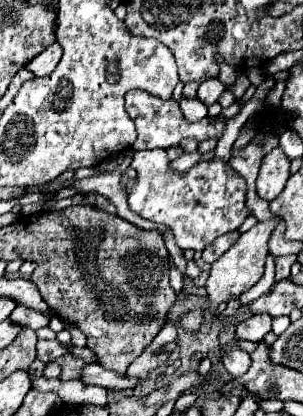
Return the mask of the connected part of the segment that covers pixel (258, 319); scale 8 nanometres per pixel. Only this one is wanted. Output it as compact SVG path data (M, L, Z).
M267 313L251 315L249 319L241 321L235 329L235 337L243 341L261 341L271 331L271 317Z

